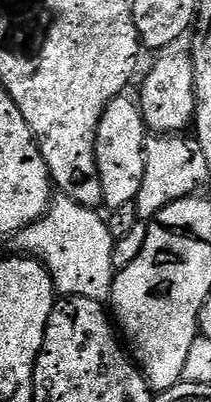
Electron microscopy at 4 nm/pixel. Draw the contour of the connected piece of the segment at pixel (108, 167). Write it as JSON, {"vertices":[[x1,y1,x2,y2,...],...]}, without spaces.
{"vertices":[[123,94,114,101,110,101,98,125,98,137,96,138,96,164,102,177,104,201,112,209,127,203,135,203,138,189,142,189,142,177,146,169,144,118,140,112,139,102,135,98,128,98,127,94]]}

